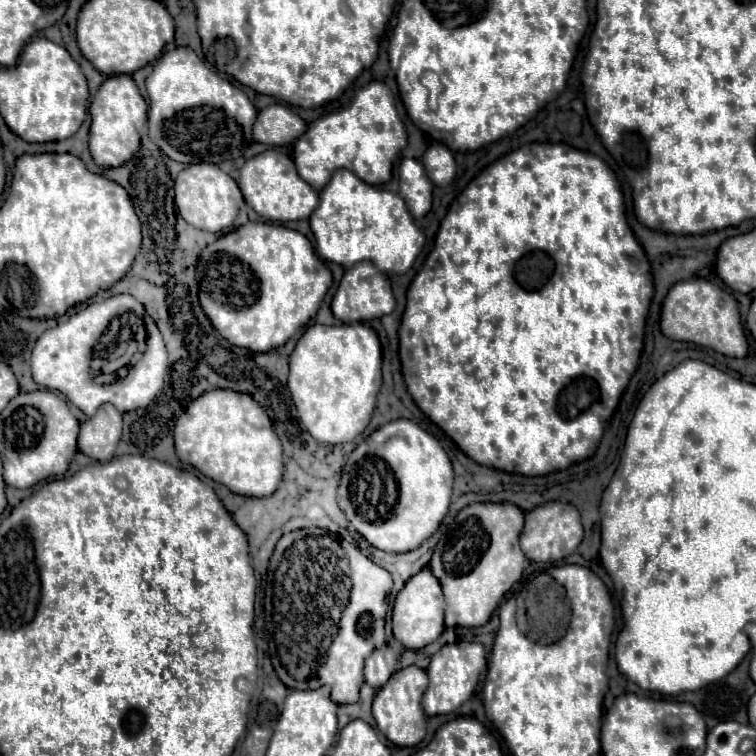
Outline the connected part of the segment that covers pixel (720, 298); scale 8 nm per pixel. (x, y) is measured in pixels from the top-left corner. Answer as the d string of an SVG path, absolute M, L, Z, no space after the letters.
M703 278L675 282L669 288L661 308L661 332L667 338L707 346L713 348L715 352L733 358L743 358L749 350L747 336L741 326L739 302L733 298L731 292Z

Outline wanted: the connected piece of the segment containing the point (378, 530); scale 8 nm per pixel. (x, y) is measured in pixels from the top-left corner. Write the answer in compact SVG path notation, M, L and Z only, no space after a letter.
M393 420L377 428L349 456L337 502L351 526L385 552L409 552L421 546L449 510L453 466L441 444L413 420Z

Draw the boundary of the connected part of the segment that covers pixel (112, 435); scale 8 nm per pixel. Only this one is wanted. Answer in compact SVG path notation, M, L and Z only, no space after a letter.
M105 404L97 410L97 414L89 420L85 420L81 424L81 432L79 432L79 450L83 454L87 454L89 458L97 460L97 462L109 462L115 454L115 448L119 444L119 438L121 438L121 412L111 406L111 404Z

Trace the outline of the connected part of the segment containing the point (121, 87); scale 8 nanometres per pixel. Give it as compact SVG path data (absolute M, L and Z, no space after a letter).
M129 74L109 76L97 90L91 106L91 132L89 132L89 150L93 160L105 168L123 166L139 150L139 128L137 122L141 116L147 116L147 102L141 96L137 84Z

